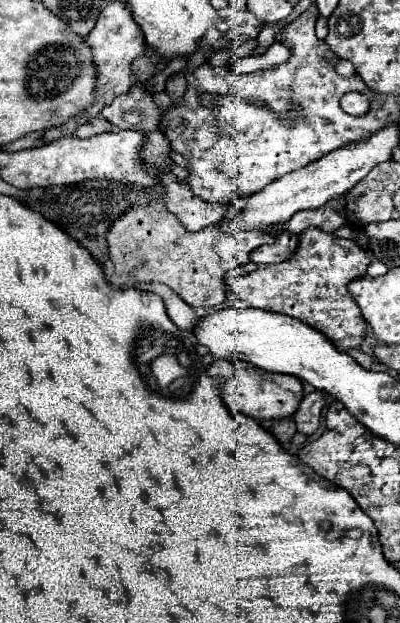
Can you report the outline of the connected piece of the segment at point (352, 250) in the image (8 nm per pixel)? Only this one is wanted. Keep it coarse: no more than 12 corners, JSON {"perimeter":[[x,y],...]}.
{"perimeter":[[301,232],[283,264],[229,277],[245,306],[289,314],[339,344],[367,322],[347,292],[369,258]]}

